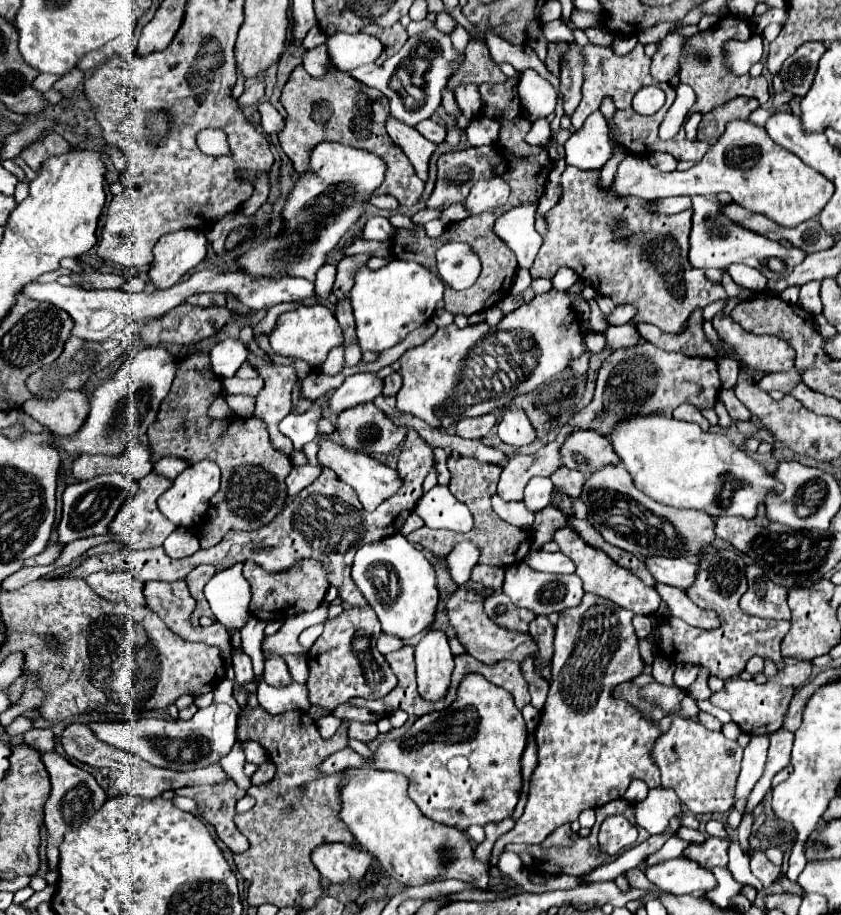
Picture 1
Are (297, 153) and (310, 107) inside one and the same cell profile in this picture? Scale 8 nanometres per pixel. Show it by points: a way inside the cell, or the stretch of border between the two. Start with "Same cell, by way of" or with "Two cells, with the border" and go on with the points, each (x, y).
Same cell, by way of (298, 130)

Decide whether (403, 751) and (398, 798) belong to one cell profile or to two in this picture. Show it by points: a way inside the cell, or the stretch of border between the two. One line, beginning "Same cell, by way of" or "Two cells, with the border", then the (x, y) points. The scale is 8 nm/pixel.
Two cells, with the border (347, 769), (374, 768), (404, 775), (404, 777), (407, 777), (407, 782), (409, 782), (407, 792), (410, 799), (420, 807), (426, 817), (446, 825)

